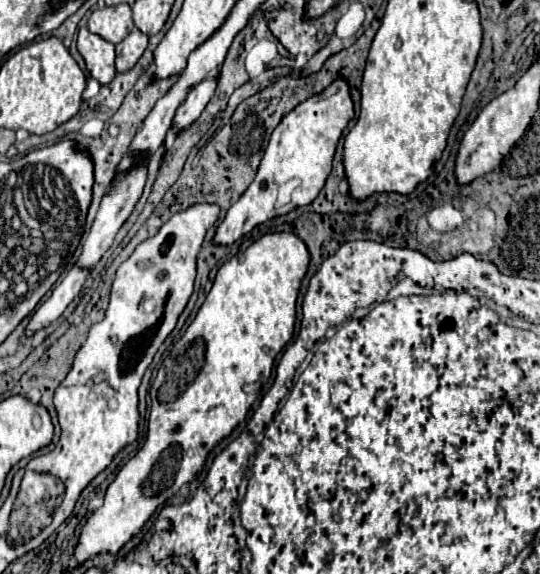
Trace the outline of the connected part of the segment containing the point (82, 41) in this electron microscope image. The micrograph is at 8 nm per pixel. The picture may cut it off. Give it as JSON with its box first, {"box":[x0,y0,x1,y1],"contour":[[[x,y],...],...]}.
{"box":[78,27,114,85],"contour":[[[80,27],[78,51],[84,57],[86,67],[94,79],[98,79],[102,85],[114,79],[114,45],[110,41],[102,39],[96,33],[90,33],[88,27]]]}

